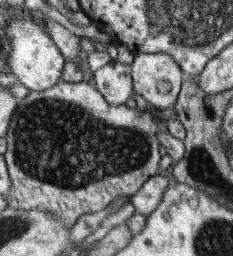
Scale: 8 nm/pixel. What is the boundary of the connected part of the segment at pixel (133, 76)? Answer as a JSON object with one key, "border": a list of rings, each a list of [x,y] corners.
{"border":[[[139,53],[128,67],[129,94],[141,95],[157,109],[174,107],[183,73],[167,53]]]}

